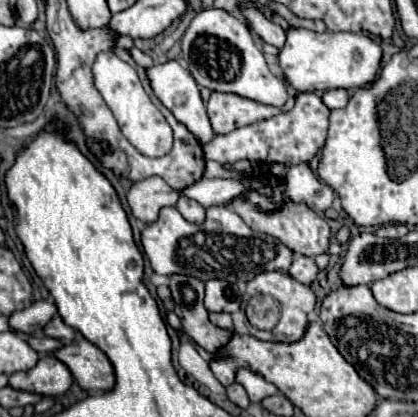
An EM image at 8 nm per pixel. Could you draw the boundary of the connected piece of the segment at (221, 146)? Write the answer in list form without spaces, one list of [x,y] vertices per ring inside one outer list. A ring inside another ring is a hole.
[[[299,93],[291,111],[279,113],[271,119],[263,119],[245,127],[239,127],[227,135],[217,135],[203,147],[205,157],[217,163],[235,163],[241,159],[255,163],[279,163],[289,167],[309,163],[323,147],[329,129],[329,109],[315,93]]]

